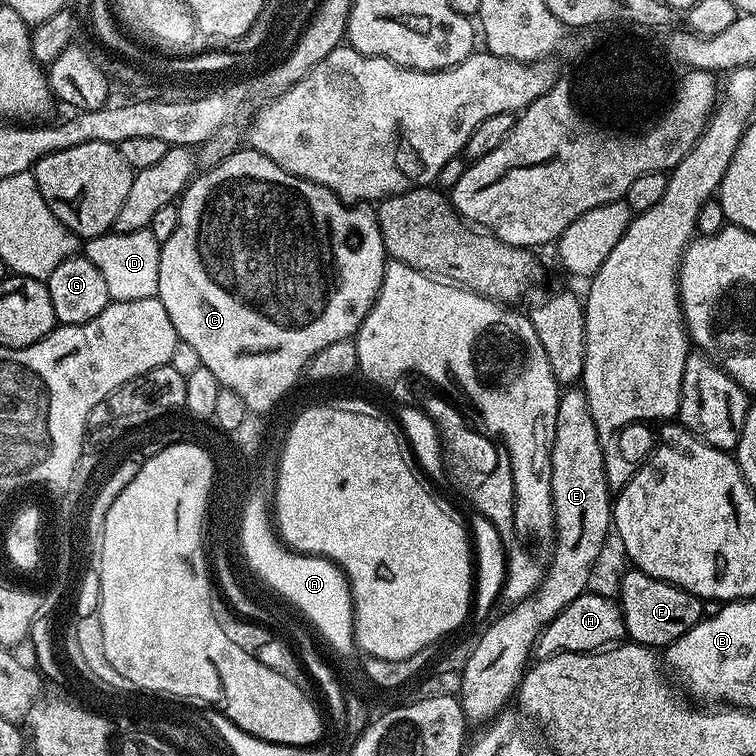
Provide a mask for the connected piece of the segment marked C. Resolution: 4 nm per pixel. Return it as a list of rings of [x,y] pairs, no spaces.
[[[244,146],[241,152],[232,152],[221,164],[213,166],[209,172],[201,171],[192,183],[184,189],[178,200],[180,213],[178,226],[170,238],[160,245],[160,261],[158,262],[158,286],[156,297],[166,306],[166,314],[170,314],[170,322],[174,322],[174,330],[179,343],[184,344],[197,357],[206,370],[218,378],[221,389],[228,388],[242,398],[246,408],[263,409],[271,413],[276,403],[287,397],[295,384],[300,383],[297,374],[304,372],[305,366],[318,354],[318,350],[326,350],[333,342],[342,342],[355,337],[361,322],[366,318],[370,306],[374,306],[378,290],[382,286],[382,278],[386,267],[386,253],[382,242],[382,230],[378,226],[378,218],[371,207],[360,202],[345,202],[334,195],[329,188],[315,184],[309,180],[298,178],[282,166],[270,162],[261,152],[252,151]]]

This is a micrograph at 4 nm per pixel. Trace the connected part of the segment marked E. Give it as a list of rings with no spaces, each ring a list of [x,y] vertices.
[[[568,386],[561,391],[558,402],[558,426],[554,434],[552,447],[552,497],[554,498],[554,514],[556,515],[556,550],[552,554],[552,561],[544,581],[532,596],[528,596],[518,604],[513,604],[500,617],[497,615],[491,621],[492,625],[480,636],[480,641],[473,643],[473,653],[466,668],[461,672],[460,693],[458,699],[465,717],[469,721],[491,721],[493,716],[499,716],[509,707],[508,699],[517,695],[520,682],[524,678],[526,669],[534,656],[536,642],[542,630],[548,625],[574,598],[583,596],[589,591],[588,579],[600,560],[600,551],[608,540],[608,532],[613,531],[612,506],[614,503],[613,489],[608,486],[606,466],[604,465],[604,451],[598,438],[598,430],[594,426],[594,414],[590,412],[590,402],[583,387]]]

